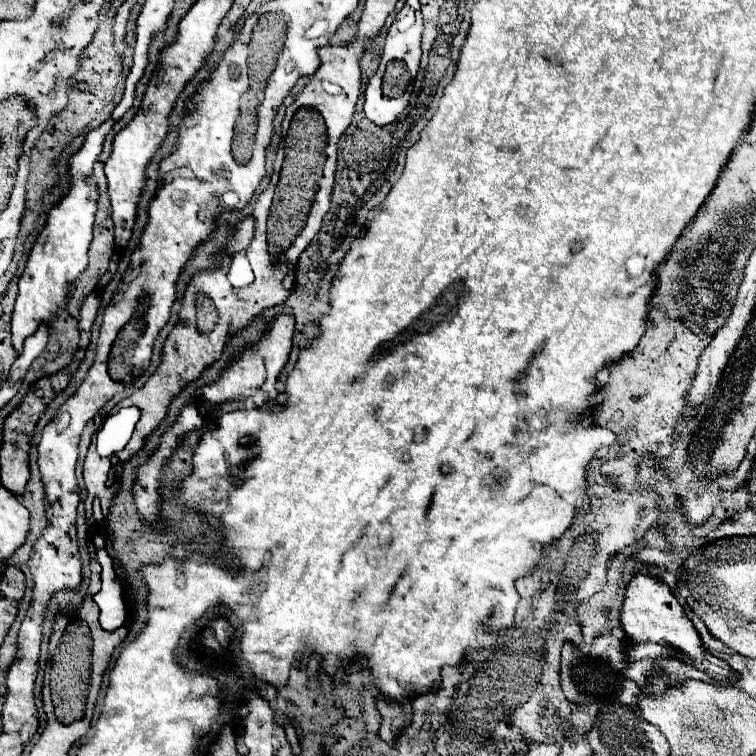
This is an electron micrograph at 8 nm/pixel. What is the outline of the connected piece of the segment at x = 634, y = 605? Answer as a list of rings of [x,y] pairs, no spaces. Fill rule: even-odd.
[[[639,572],[629,582],[625,602],[621,608],[621,622],[627,636],[635,640],[627,648],[627,668],[623,670],[623,674],[627,680],[633,680],[641,690],[645,690],[645,686],[653,680],[653,676],[659,674],[661,660],[677,658],[677,656],[681,656],[683,664],[695,670],[707,672],[717,682],[737,678],[737,672],[733,672],[733,668],[725,660],[713,656],[705,648],[699,632],[695,630],[693,622],[687,618],[685,608],[677,600],[677,596],[671,592],[671,588],[665,582],[651,578],[649,574]]]

